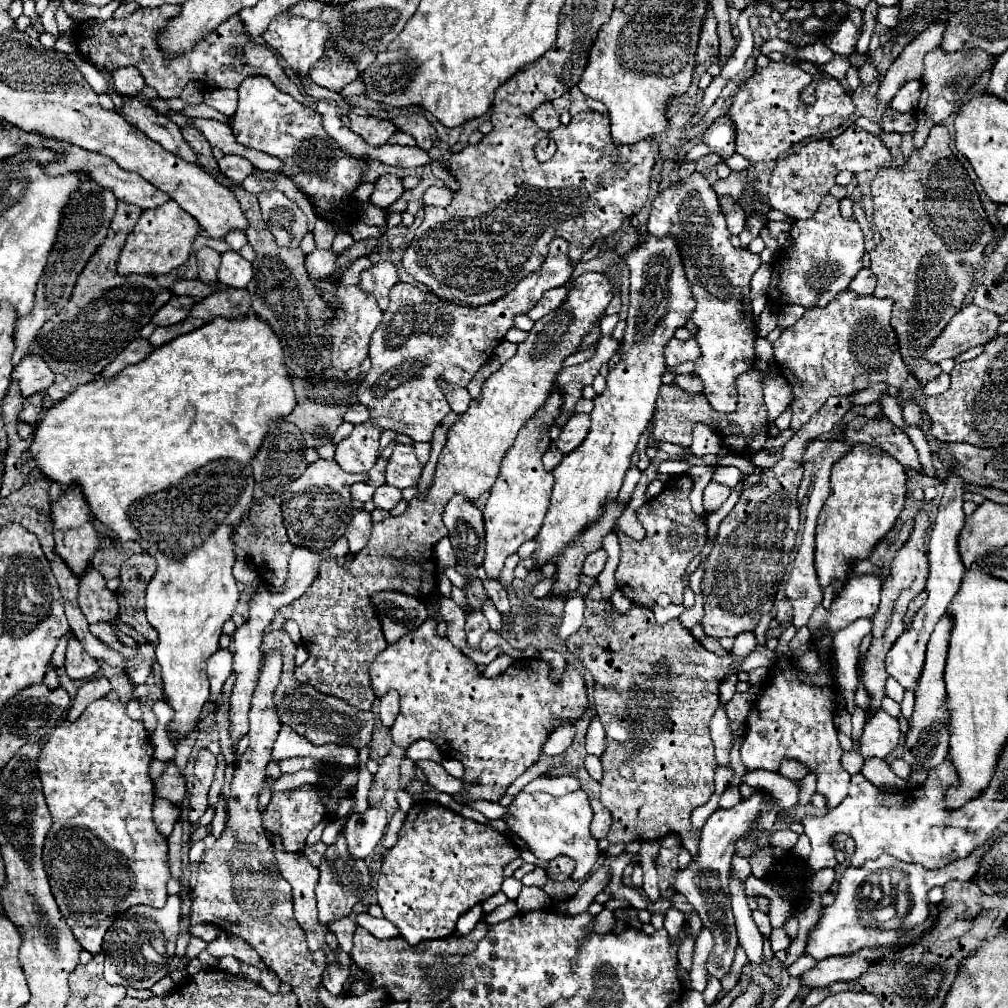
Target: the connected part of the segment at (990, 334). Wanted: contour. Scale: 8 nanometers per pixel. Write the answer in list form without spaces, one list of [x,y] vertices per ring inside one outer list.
[[[974,303],[964,305],[956,313],[956,317],[952,317],[934,345],[930,345],[930,349],[926,351],[926,359],[938,363],[944,359],[954,359],[956,355],[976,345],[986,345],[996,337],[1000,323],[1002,317],[998,317],[998,313],[980,309]]]

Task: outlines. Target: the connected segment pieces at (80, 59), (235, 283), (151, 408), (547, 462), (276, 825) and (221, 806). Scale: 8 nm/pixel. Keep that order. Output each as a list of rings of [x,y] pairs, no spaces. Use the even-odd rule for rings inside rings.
[[[76,51],[68,54],[68,59],[70,59],[76,67],[78,67],[80,73],[84,75],[84,78],[88,81],[88,84],[97,94],[108,93],[112,96],[104,76],[79,52]]]
[[[236,251],[222,253],[222,263],[218,269],[218,281],[222,285],[242,289],[250,283],[252,275],[254,275],[252,263],[246,261],[240,253],[236,253]]]
[[[246,315],[240,319],[214,319],[190,333],[184,333],[182,337],[176,337],[162,347],[156,347],[144,361],[136,365],[128,365],[124,371],[120,371],[112,379],[102,381],[90,381],[86,385],[80,385],[70,397],[56,403],[52,409],[46,411],[42,421],[36,427],[32,449],[28,449],[24,459],[34,459],[36,467],[42,469],[42,473],[48,479],[54,479],[62,485],[78,483],[84,491],[84,497],[94,513],[96,519],[100,519],[108,529],[112,529],[120,541],[138,541],[142,549],[152,555],[158,563],[156,575],[150,579],[146,589],[146,617],[148,623],[158,631],[158,645],[156,645],[156,659],[162,667],[162,681],[164,681],[164,695],[168,697],[168,703],[174,707],[176,715],[170,723],[168,731],[176,731],[180,737],[184,737],[188,731],[192,731],[198,723],[198,715],[202,705],[208,701],[208,675],[206,675],[206,659],[218,651],[218,639],[222,635],[222,625],[232,617],[240,591],[236,587],[236,579],[232,575],[232,567],[236,561],[236,543],[232,541],[236,527],[246,523],[250,519],[250,507],[254,501],[254,477],[250,471],[244,471],[246,465],[252,463],[254,455],[260,451],[262,441],[268,435],[268,427],[272,421],[282,421],[286,415],[292,413],[296,407],[296,395],[290,379],[290,371],[284,365],[284,351],[280,345],[278,335],[274,335],[272,327],[266,325],[266,321],[258,315]]]
[[[548,449],[548,451],[544,453],[544,457],[542,457],[542,463],[544,463],[544,467],[546,467],[548,471],[552,471],[552,469],[562,461],[562,457],[564,457],[564,455],[560,455],[556,449]]]
[[[306,783],[306,785],[300,785],[290,791],[276,791],[272,795],[268,807],[262,811],[262,827],[268,833],[278,835],[282,839],[282,847],[286,853],[298,853],[304,849],[308,833],[324,819],[324,811],[326,809],[320,799],[318,787],[312,783]]]
[[[220,795],[216,803],[216,815],[212,819],[212,835],[218,837],[226,825],[226,799]]]

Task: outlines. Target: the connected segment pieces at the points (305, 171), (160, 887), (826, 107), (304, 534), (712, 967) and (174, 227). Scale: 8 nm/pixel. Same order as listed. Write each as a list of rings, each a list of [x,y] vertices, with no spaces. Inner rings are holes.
[[[246,77],[238,87],[238,109],[230,121],[230,127],[238,139],[238,143],[264,151],[268,155],[276,155],[284,161],[282,173],[288,175],[298,189],[312,197],[312,205],[318,217],[334,223],[334,221],[350,221],[354,215],[344,215],[350,205],[350,193],[358,185],[358,177],[364,171],[366,159],[356,159],[346,155],[332,137],[326,137],[322,129],[320,115],[298,103],[294,97],[274,89],[270,79]]]
[[[98,699],[92,701],[84,713],[76,719],[76,721],[62,721],[52,737],[48,739],[48,743],[40,749],[40,757],[38,757],[38,771],[40,771],[40,779],[42,779],[42,787],[44,787],[44,797],[52,815],[52,827],[46,835],[46,843],[44,843],[44,867],[50,879],[50,887],[52,887],[52,895],[60,907],[62,917],[66,919],[68,927],[72,929],[74,937],[80,941],[80,945],[90,951],[90,953],[100,953],[102,951],[102,939],[106,929],[112,925],[112,921],[118,917],[118,913],[124,913],[130,905],[150,905],[150,907],[162,907],[166,903],[166,881],[170,879],[170,871],[168,871],[168,845],[166,845],[166,837],[162,837],[152,821],[152,801],[154,801],[154,781],[148,775],[148,767],[150,761],[154,757],[154,747],[150,743],[150,737],[144,729],[144,725],[140,721],[134,721],[126,715],[124,711],[124,703],[122,701],[108,701],[108,699]]]
[[[770,61],[768,67],[752,75],[732,99],[730,117],[736,125],[736,153],[750,161],[776,161],[780,159],[794,143],[800,143],[806,137],[826,133],[842,125],[848,115],[854,111],[854,103],[842,85],[826,77],[816,87],[816,103],[804,105],[800,101],[800,91],[808,85],[810,75],[804,73],[798,65],[790,61]]]
[[[318,459],[308,465],[304,475],[290,485],[290,493],[286,493],[286,499],[282,501],[282,517],[286,531],[292,537],[290,541],[308,549],[322,549],[326,545],[334,545],[334,539],[344,535],[346,523],[352,517],[350,485],[366,481],[366,477],[368,473],[346,473],[336,461]]]
[[[754,793],[750,799],[740,801],[736,807],[730,809],[718,809],[714,811],[700,835],[698,843],[698,859],[692,859],[684,869],[674,869],[672,871],[672,887],[674,891],[682,893],[698,911],[702,917],[704,927],[712,929],[716,945],[712,955],[706,961],[708,973],[714,975],[716,979],[722,979],[734,961],[734,951],[738,945],[736,929],[734,929],[734,915],[730,909],[730,891],[728,891],[728,871],[730,871],[730,861],[734,857],[734,845],[738,839],[742,839],[742,833],[750,829],[750,825],[758,825],[762,831],[770,831],[774,821],[776,821],[778,805],[774,809],[768,809],[766,799],[760,793]],[[754,817],[760,817],[760,821],[754,821]]]
[[[168,201],[158,209],[148,209],[140,215],[134,231],[128,235],[120,257],[118,257],[118,275],[166,275],[172,269],[186,263],[192,243],[200,231],[198,221],[188,215],[176,201]]]

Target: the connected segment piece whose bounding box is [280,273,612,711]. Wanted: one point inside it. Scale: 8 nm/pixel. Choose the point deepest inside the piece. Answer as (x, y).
(342, 640)

